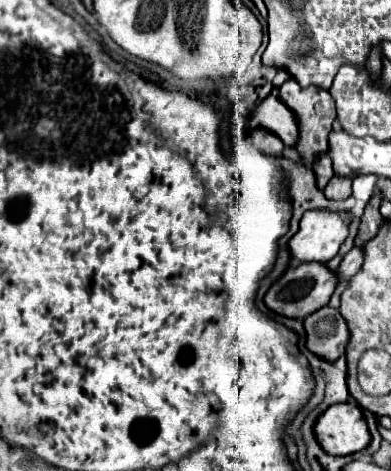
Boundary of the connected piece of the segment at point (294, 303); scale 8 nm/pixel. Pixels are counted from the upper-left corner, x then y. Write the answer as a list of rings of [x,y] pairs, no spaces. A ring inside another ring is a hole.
[[[301,263],[297,267],[289,267],[277,281],[271,283],[271,287],[263,297],[263,303],[267,305],[267,309],[287,319],[305,319],[307,315],[327,305],[335,287],[337,279],[333,277],[333,271],[329,267],[321,263]]]

